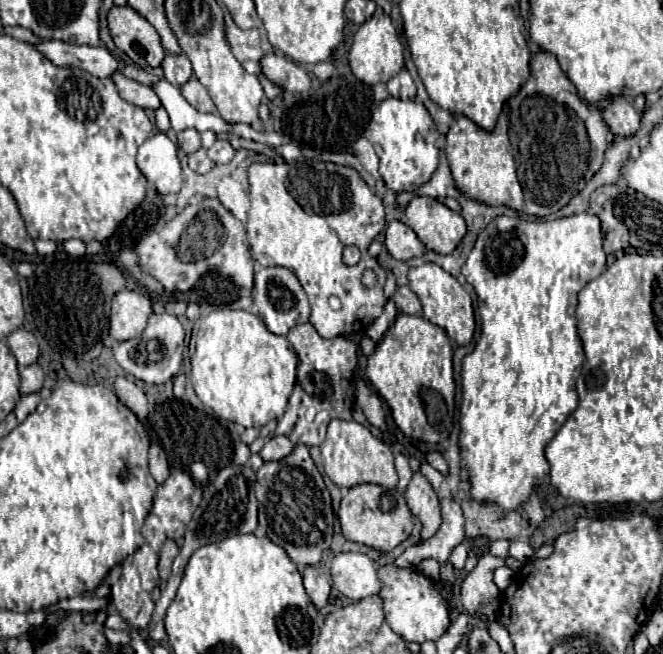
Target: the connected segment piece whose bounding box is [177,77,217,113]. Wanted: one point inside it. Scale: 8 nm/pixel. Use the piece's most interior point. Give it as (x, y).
(194, 92)

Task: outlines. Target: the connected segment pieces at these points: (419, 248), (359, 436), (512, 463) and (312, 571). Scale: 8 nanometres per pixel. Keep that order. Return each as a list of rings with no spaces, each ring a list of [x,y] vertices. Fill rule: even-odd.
[[[391,221],[385,231],[385,247],[393,259],[409,261],[413,257],[425,255],[425,245],[419,241],[415,231],[401,221]]]
[[[333,419],[327,427],[327,437],[321,443],[321,459],[327,477],[339,489],[351,489],[363,483],[375,483],[393,489],[397,485],[397,473],[393,465],[393,453],[387,443],[373,437],[367,427],[357,421]]]
[[[587,211],[579,213],[579,215],[571,215],[571,217],[553,219],[553,221],[527,221],[521,217],[495,217],[479,233],[473,251],[463,265],[463,275],[465,275],[467,283],[471,283],[477,293],[477,307],[479,307],[479,315],[481,315],[481,337],[479,337],[473,353],[469,353],[461,365],[463,399],[461,399],[461,409],[459,409],[461,411],[461,419],[459,419],[459,423],[461,423],[461,439],[459,439],[461,465],[471,475],[471,497],[475,501],[495,501],[497,505],[501,505],[507,511],[515,509],[523,501],[527,501],[529,493],[533,491],[535,481],[539,477],[543,477],[545,473],[549,473],[549,463],[545,459],[543,449],[555,437],[555,433],[561,429],[561,425],[567,421],[567,417],[577,407],[575,379],[579,377],[581,365],[585,361],[585,351],[581,345],[581,337],[579,337],[579,329],[577,329],[577,315],[575,315],[577,295],[589,281],[599,277],[603,271],[605,271],[605,251],[603,251],[601,221],[599,221],[599,217],[595,217],[593,213],[587,213]]]
[[[319,565],[307,567],[303,573],[303,585],[317,609],[327,605],[329,591],[331,591],[331,577],[323,567],[319,567]]]

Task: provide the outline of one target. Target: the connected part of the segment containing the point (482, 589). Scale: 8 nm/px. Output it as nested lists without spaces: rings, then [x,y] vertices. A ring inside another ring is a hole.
[[[485,553],[479,557],[477,567],[465,577],[463,589],[461,589],[461,605],[469,615],[483,613],[491,621],[497,619],[497,597],[499,589],[493,585],[493,571],[497,567],[503,567],[505,559]]]

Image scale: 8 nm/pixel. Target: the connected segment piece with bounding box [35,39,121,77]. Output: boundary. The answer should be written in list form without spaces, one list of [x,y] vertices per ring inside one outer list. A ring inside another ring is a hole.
[[[43,41],[35,45],[49,61],[61,67],[79,67],[95,77],[111,77],[121,69],[121,61],[105,47],[69,45],[63,41]]]

